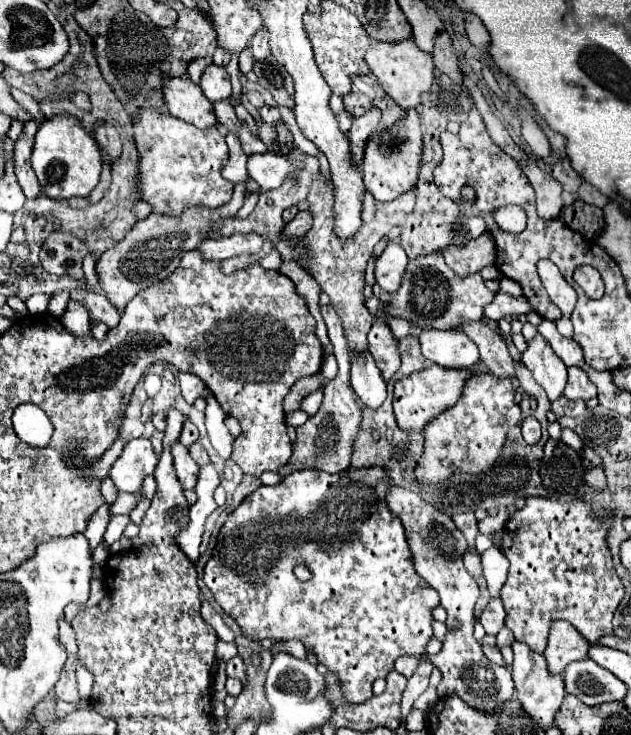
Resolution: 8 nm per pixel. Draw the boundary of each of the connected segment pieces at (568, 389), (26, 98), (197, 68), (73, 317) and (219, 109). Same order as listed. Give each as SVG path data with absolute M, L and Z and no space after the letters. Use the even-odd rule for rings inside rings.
M569 368L569 380L563 392L569 400L589 400L597 396L597 388L589 382L589 376L583 368Z
M12 88L11 95L19 103L19 105L28 110L27 112L34 118L39 114L39 104L36 99L30 95L25 95L23 92L18 92L18 89Z
M197 58L197 60L189 62L189 66L187 66L187 76L189 76L189 80L191 80L191 82L195 82L195 84L199 84L201 74L203 74L203 70L205 70L205 66L209 66L211 62L213 62L211 58Z
M69 302L69 308L65 310L65 314L61 316L61 322L63 322L63 326L71 332L71 334L75 334L75 336L79 336L81 338L91 337L90 330L90 319L88 311L85 310L85 306L81 304L81 302Z
M231 100L215 102L215 104L213 104L213 112L215 112L217 120L227 126L227 130L235 130L235 126L237 126L237 116L235 116L235 108L231 106Z

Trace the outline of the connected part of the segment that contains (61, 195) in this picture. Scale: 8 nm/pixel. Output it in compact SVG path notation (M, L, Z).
M53 116L43 122L35 134L31 164L37 174L41 192L51 200L69 200L73 196L89 196L99 182L101 150L75 118Z

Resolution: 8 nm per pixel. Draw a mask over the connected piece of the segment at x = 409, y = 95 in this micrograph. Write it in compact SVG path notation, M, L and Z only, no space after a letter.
M407 38L405 42L377 42L367 50L365 62L371 68L371 72L377 76L377 82L385 88L385 92L403 108L415 108L419 104L419 96L429 90L433 82L433 56L429 52L423 52L417 48L417 44Z

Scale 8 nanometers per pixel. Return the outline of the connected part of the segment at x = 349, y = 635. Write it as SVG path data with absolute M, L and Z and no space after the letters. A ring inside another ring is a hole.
M373 466L373 468L365 468L365 470L345 470L341 474L325 474L321 470L295 470L291 472L287 478L283 478L277 486L259 486L251 496L247 496L227 518L227 522L221 526L219 536L217 536L217 544L211 552L211 558L205 566L205 578L203 582L207 584L207 588L213 592L215 602L223 608L223 612L227 616L231 616L245 638L257 642L263 638L271 638L271 640L301 640L303 646L307 648L307 652L313 652L317 656L317 660L321 664L325 664L331 672L335 672L343 684L343 692L347 696L349 702L359 704L365 702L367 698L373 696L371 692L371 684L377 678L385 678L391 670L393 670L393 662L399 656L419 656L425 652L427 642L433 638L433 608L439 606L439 594L427 584L423 582L415 568L413 568L413 560L411 560L411 550L407 546L405 540L405 530L401 526L401 522L397 520L397 516L389 510L389 506L385 506L385 490L391 486L389 476L385 474L385 470ZM297 564L303 564L311 570L311 578L309 580L299 580L293 574L293 568Z

